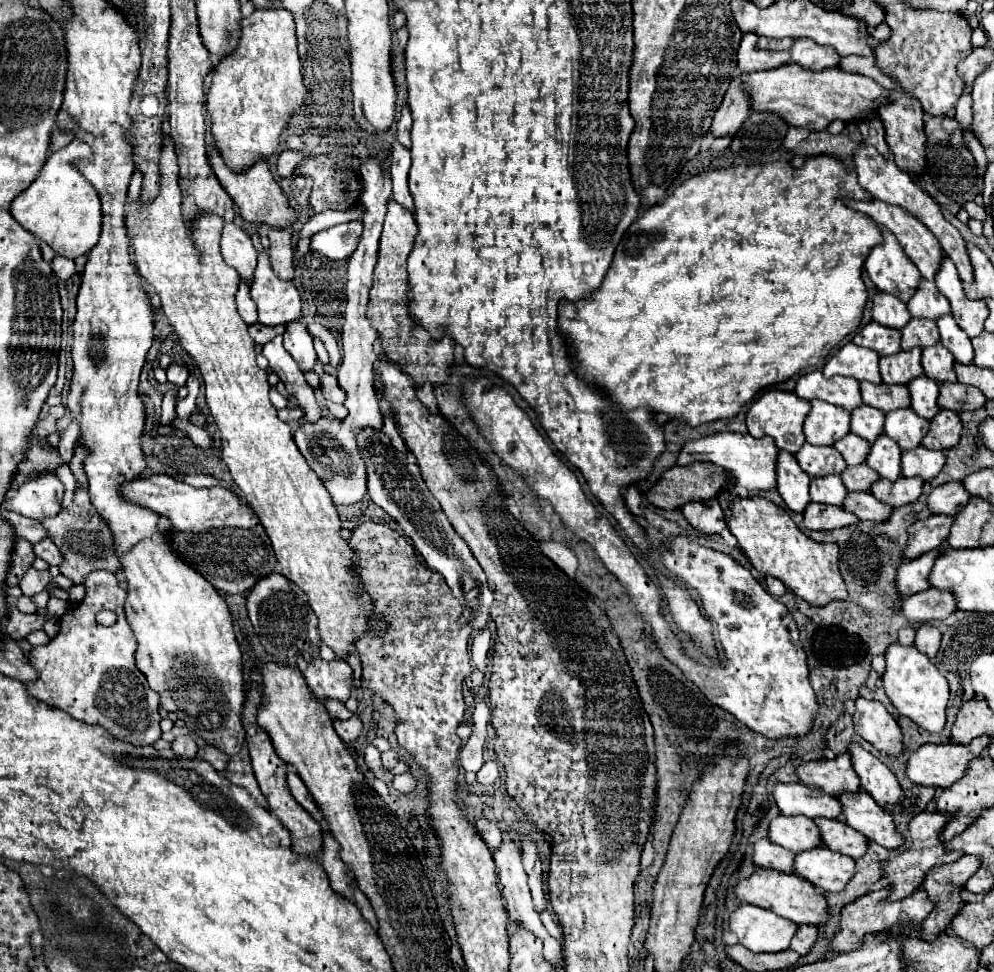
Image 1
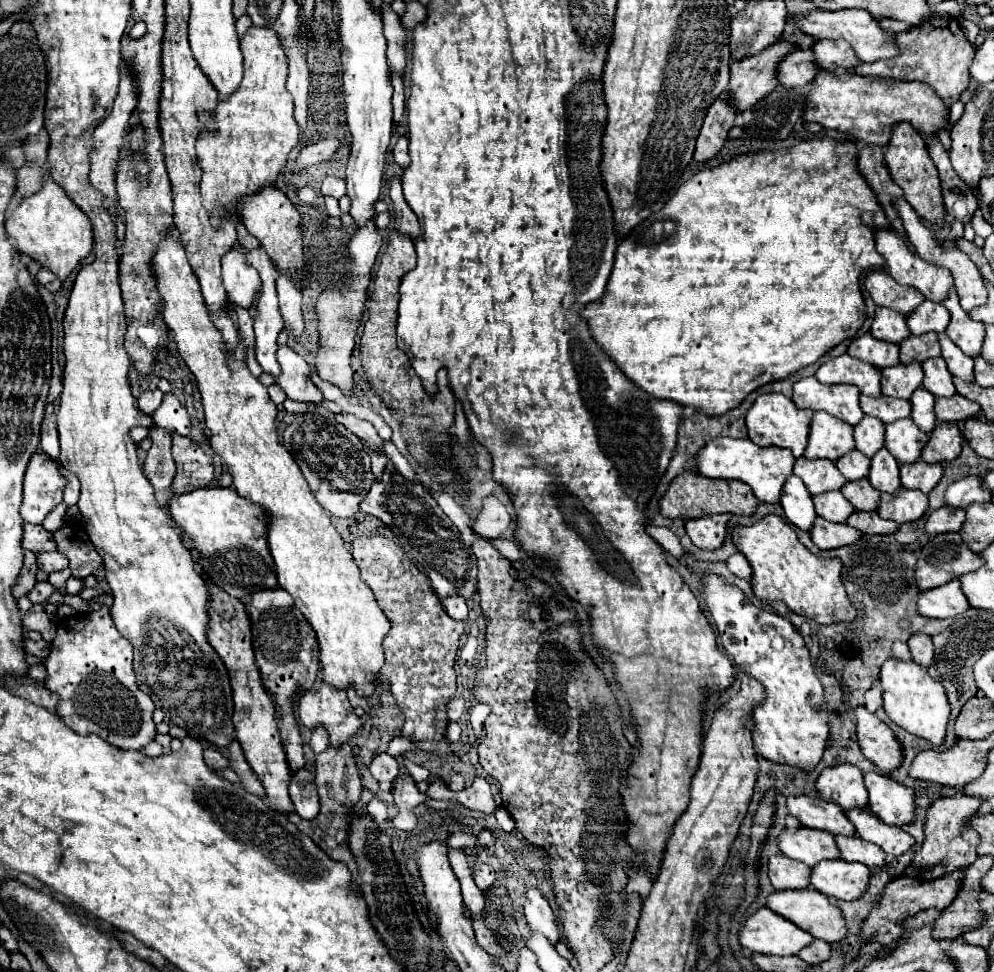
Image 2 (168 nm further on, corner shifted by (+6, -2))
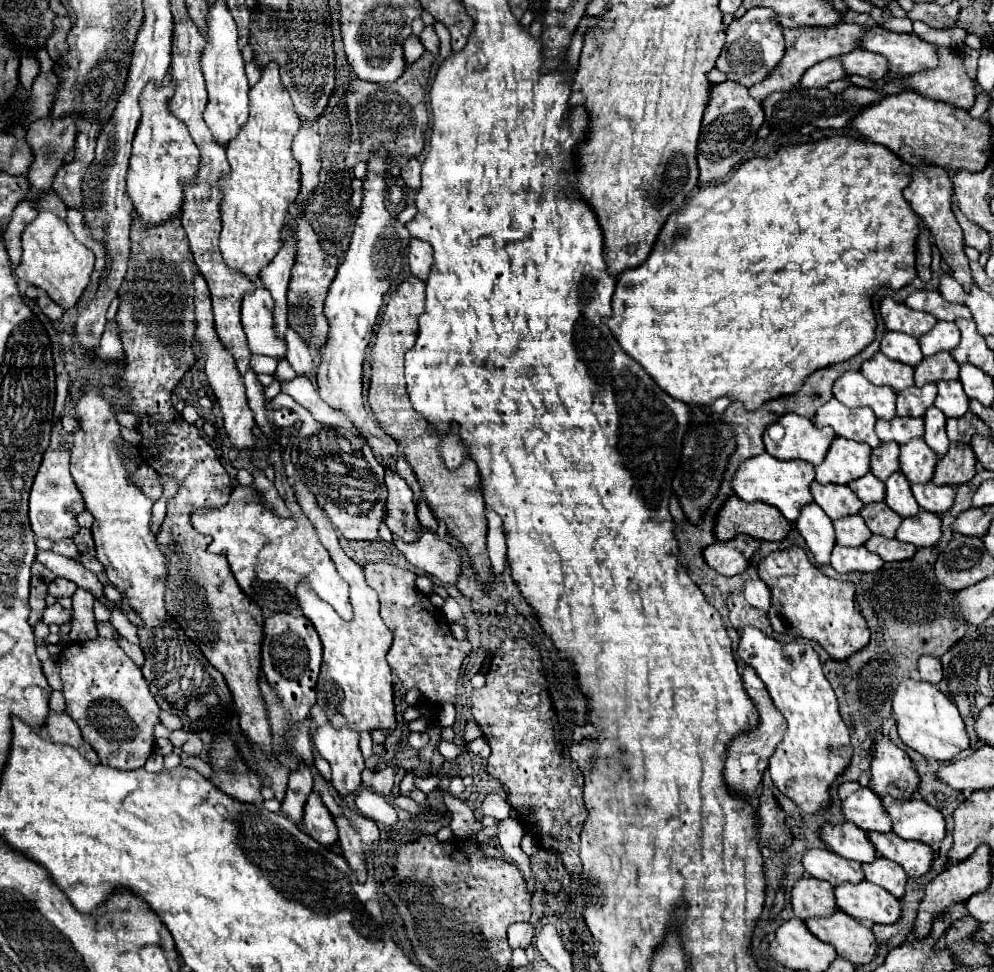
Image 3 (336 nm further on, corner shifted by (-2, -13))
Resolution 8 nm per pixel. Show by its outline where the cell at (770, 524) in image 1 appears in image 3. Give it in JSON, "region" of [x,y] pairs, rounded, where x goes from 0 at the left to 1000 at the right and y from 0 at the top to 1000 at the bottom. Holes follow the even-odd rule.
{"region":[[[798,563],[792,567],[782,567],[776,569],[766,581],[764,581],[764,594],[772,600],[776,606],[776,627],[774,627],[774,639],[776,645],[786,651],[786,653],[798,653],[806,657],[816,657],[824,662],[840,680],[850,680],[854,678],[860,670],[866,670],[876,655],[876,649],[872,645],[872,639],[868,633],[860,627],[860,602],[856,598],[842,598],[826,590],[820,581],[814,579],[812,571],[808,565]]]}

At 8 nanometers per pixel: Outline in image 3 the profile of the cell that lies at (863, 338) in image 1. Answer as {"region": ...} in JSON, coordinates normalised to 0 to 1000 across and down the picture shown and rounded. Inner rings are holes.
{"region":[[[882,363],[878,369],[870,371],[866,378],[868,388],[872,388],[878,396],[892,396],[900,402],[908,402],[919,396],[919,378],[902,373],[888,363]]]}

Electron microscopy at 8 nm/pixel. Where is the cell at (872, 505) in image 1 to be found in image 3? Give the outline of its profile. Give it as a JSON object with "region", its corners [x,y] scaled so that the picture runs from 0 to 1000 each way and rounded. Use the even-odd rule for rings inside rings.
{"region":[[[878,550],[874,555],[874,559],[870,559],[870,563],[884,571],[888,577],[912,577],[921,571],[923,563],[921,561],[914,561],[914,559],[906,559],[902,555],[886,555],[884,550]]]}

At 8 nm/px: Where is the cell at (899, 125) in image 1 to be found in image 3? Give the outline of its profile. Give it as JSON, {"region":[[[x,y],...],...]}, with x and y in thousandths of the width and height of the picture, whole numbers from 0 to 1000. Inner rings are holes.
{"region":[[[923,172],[919,176],[919,184],[916,190],[908,197],[908,203],[912,205],[912,209],[919,213],[919,217],[931,227],[933,236],[937,238],[943,256],[947,258],[947,264],[953,269],[953,273],[957,275],[957,283],[959,287],[963,287],[971,299],[977,297],[977,293],[981,291],[977,285],[977,277],[975,277],[975,266],[971,262],[971,248],[969,248],[969,238],[961,225],[961,219],[957,215],[957,203],[959,203],[959,188],[953,180],[951,174],[947,172]]]}

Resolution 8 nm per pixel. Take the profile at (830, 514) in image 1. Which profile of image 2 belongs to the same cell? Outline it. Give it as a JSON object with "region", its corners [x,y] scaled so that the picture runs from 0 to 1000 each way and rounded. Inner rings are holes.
{"region":[[[826,531],[820,533],[814,549],[816,549],[816,556],[826,566],[858,560],[858,556],[866,553],[866,547],[862,547],[862,543],[856,543],[854,539],[840,539],[840,537],[834,537]]]}

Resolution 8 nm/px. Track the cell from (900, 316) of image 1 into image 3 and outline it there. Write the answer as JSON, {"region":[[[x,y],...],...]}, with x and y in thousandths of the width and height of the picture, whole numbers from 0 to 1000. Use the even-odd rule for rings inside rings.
{"region":[[[900,341],[890,343],[890,347],[886,351],[886,363],[898,371],[906,371],[916,378],[925,376],[929,369],[929,363],[925,359],[925,351],[914,345],[900,343]]]}

